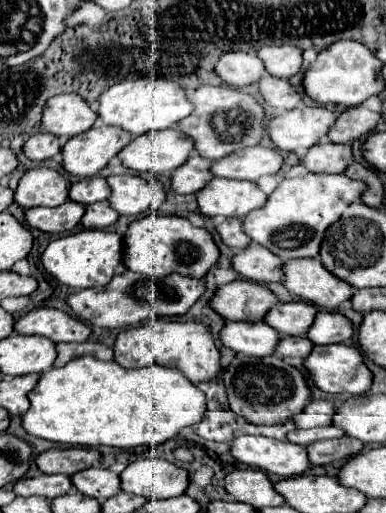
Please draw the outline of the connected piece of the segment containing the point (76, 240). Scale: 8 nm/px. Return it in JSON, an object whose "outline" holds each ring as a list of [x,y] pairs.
{"outline":[[[85,229],[77,231],[65,237],[59,237],[47,245],[47,249],[41,255],[43,267],[63,285],[73,287],[73,289],[87,289],[87,287],[101,287],[105,285],[117,271],[119,265],[123,265],[123,239],[115,231],[105,231],[105,229]]]}

